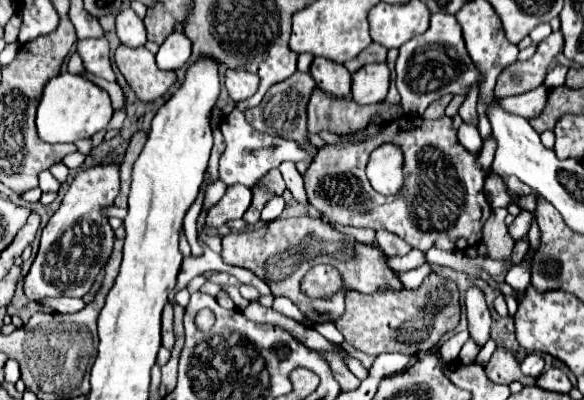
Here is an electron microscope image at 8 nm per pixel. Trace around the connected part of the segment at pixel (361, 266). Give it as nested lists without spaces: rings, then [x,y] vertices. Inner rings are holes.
[[[311,216],[277,218],[249,232],[229,232],[227,236],[223,236],[221,244],[223,244],[221,258],[225,264],[251,270],[255,276],[259,276],[269,284],[273,296],[287,296],[315,324],[329,320],[335,322],[341,316],[341,290],[329,298],[305,296],[301,292],[301,278],[307,274],[311,266],[317,264],[335,266],[341,274],[343,286],[351,286],[351,290],[359,290],[363,294],[371,294],[385,284],[399,288],[397,278],[385,266],[383,256],[377,248],[355,242],[351,236],[345,236],[329,228],[329,224],[325,224],[321,218],[311,218]]]

